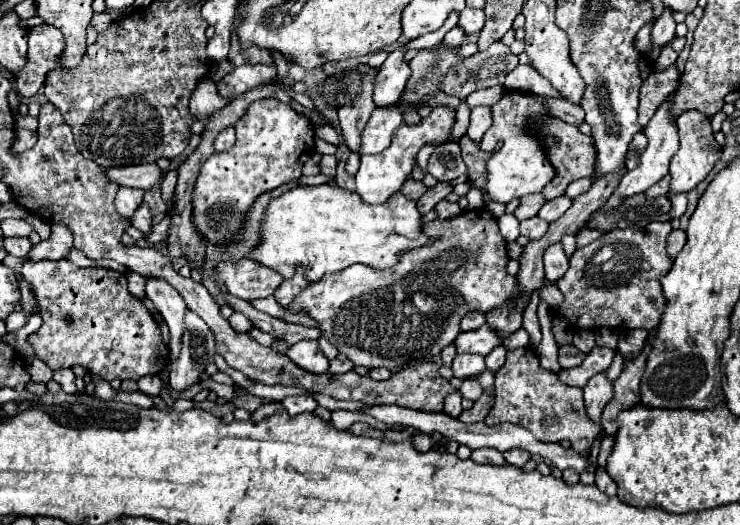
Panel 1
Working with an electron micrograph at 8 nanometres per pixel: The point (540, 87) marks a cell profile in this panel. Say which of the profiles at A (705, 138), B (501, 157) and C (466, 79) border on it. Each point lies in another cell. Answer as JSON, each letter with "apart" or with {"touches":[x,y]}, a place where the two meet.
{"A":"apart","B":{"touches":[524,91]},"C":{"touches":[508,74]}}

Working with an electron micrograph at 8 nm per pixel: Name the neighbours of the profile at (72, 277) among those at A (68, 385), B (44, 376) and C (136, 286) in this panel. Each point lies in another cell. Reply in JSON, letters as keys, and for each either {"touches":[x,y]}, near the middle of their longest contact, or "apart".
{"A":{"touches":[62,367]},"B":{"touches":[45,363]},"C":{"touches":[129,289]}}

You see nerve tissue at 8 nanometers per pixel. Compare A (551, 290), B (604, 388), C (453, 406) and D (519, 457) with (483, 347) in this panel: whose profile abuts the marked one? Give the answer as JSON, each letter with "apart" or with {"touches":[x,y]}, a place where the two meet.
{"A":"apart","B":"apart","C":"apart","D":"apart"}

